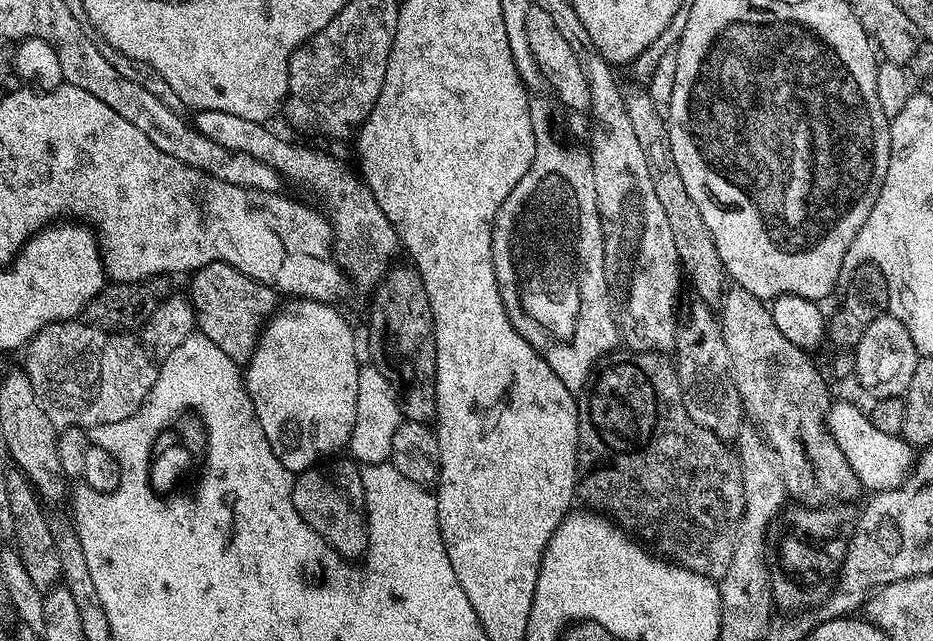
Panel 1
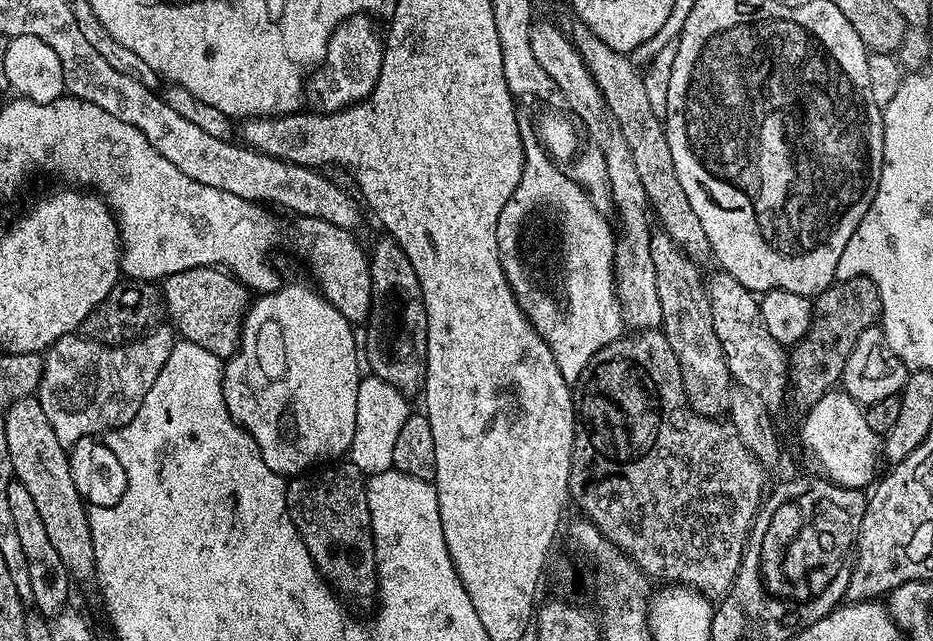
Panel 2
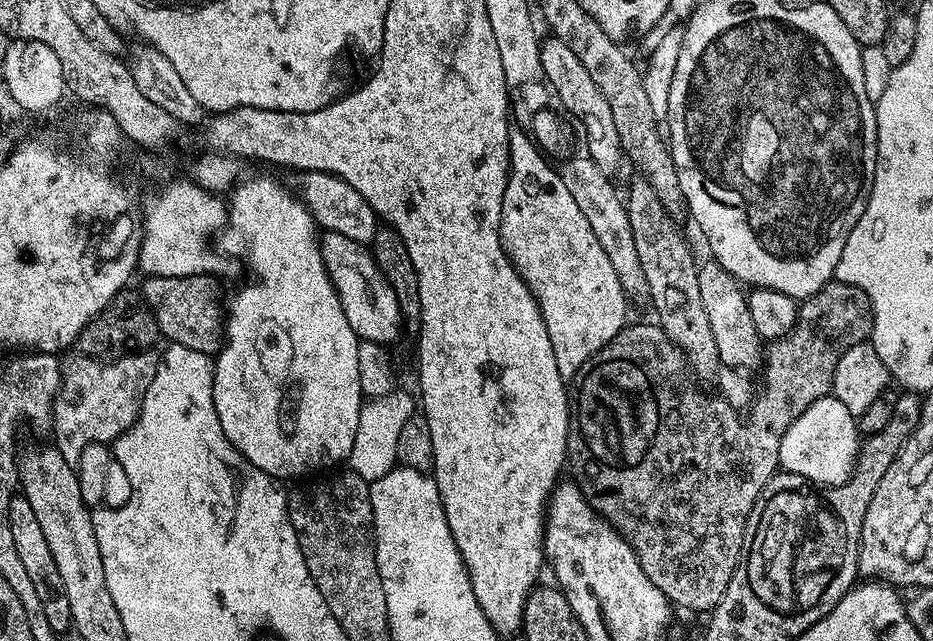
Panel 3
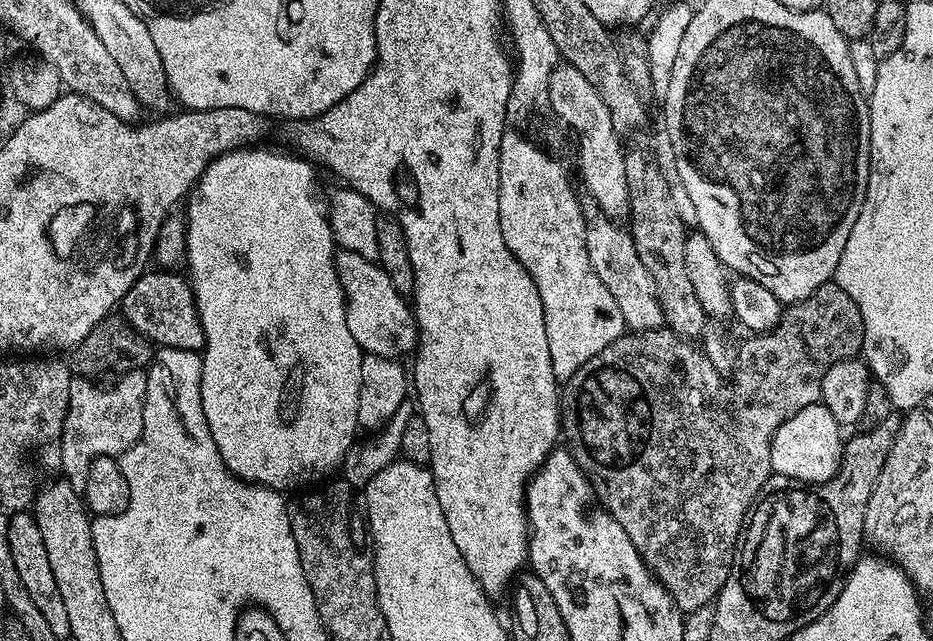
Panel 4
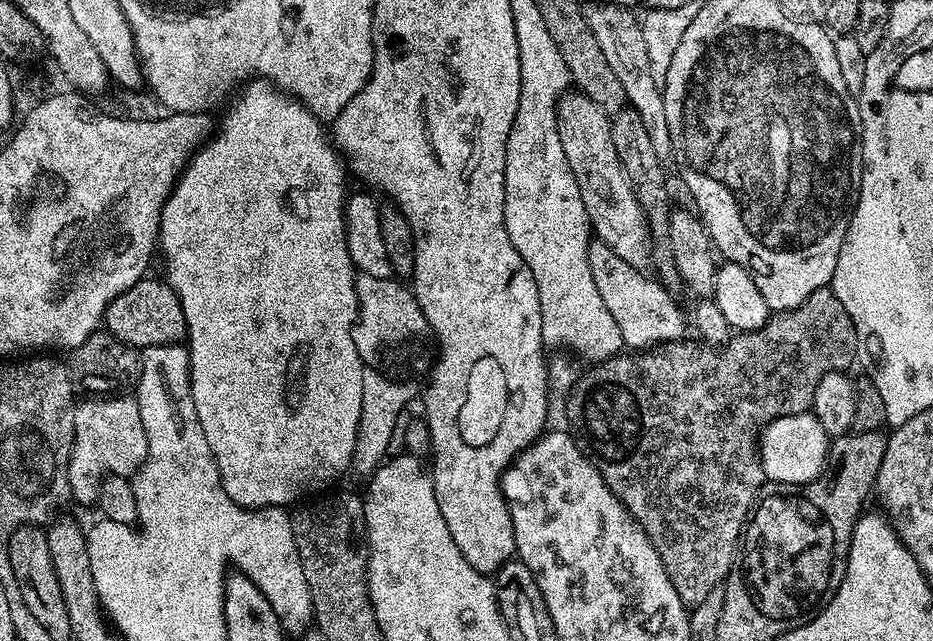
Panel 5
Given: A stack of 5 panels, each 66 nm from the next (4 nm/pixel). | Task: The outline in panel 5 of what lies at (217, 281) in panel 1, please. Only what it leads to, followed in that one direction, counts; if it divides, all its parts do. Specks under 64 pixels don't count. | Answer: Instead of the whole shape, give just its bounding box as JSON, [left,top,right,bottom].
[102,278,188,350]

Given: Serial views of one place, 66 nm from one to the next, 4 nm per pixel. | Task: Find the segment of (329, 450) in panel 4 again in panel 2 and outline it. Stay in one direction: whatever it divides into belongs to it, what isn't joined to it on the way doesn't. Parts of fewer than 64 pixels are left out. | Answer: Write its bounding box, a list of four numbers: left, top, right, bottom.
[223,283,362,478]

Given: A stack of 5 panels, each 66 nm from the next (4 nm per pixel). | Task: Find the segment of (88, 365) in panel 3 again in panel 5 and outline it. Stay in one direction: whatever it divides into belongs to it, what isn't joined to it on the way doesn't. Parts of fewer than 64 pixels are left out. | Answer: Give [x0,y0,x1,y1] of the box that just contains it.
[68,394,148,505]

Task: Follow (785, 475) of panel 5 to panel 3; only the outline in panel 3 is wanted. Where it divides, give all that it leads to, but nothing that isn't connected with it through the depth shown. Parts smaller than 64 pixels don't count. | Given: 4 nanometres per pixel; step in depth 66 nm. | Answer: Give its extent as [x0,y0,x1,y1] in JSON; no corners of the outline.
[780,394,862,486]

